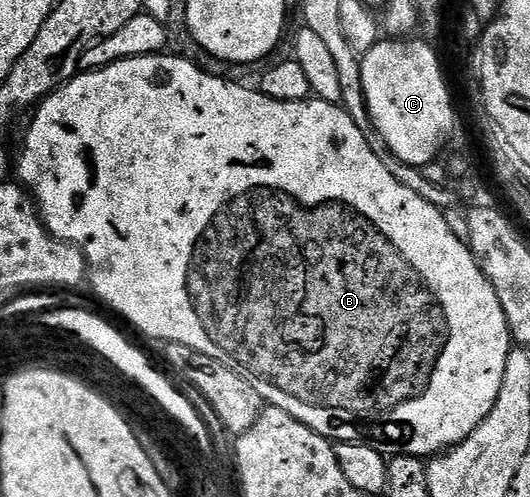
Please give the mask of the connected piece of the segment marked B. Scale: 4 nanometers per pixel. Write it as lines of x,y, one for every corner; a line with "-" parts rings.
163,52
163,53
160,53
160,54
149,54
149,55
148,55
148,56
140,56
140,57
139,57
139,58
125,58
125,59
124,59
124,60
120,60
120,61
119,61
119,62
117,62
117,63
116,63
116,64
112,64
112,65
111,65
111,66
105,66
105,68
103,68
103,70
88,70
88,71
85,71
85,72
78,72
78,73
75,73
75,75
74,75
74,77
73,77
73,78
71,78
71,79
70,79
70,81
68,81
68,82
65,82
65,84
63,84
63,85
62,85
62,87
61,87
61,88
59,88
59,90
54,90
54,91
52,91
52,93
51,93
51,94
50,94
50,95
49,95
49,96
48,96
48,97
46,97
46,98
44,98
44,99
42,99
42,101
41,101
41,102
39,102
39,103
38,103
38,105
37,105
37,107
36,107
36,109
35,109
35,110
34,110
34,111
33,111
33,114
34,114
34,113
35,113
35,114
34,114
34,119
32,119
32,120
31,120
31,122
30,122
30,123
28,123
28,124
27,124
27,126
26,126
26,135
24,135
24,136
23,136
23,138
22,138
22,151
20,151
20,152
19,152
19,154
18,154
18,151
17,151
17,154
16,154
16,178
17,178
17,174
18,174
18,178
19,178
19,179
18,179
18,178
17,178
17,181
18,181
18,182
19,182
19,183
21,183
21,185
22,185
22,186
23,186
23,187
26,187
26,188
28,188
28,190
29,190
29,193
30,193
30,194
31,194
31,195
32,195
32,197
33,197
33,199
34,199
34,201
35,201
35,203
36,203
36,205
37,205
37,208
38,208
38,212
39,212
39,215
40,215
40,217
41,217
41,219
42,219
42,223
43,223
43,224
45,224
45,225
46,225
46,228
47,228
47,230
49,230
49,231
50,231
50,234
51,234
51,235
52,235
52,237
54,237
54,238
59,238
59,239
60,239
60,240
61,240
61,242
70,242
70,243
71,243
71,244
72,244
72,245
74,245
74,246
77,246
77,247
78,247
78,249
79,249
79,250
81,250
81,252
82,252
82,254
83,254
83,256
84,256
84,257
85,257
85,258
86,258
86,268
87,268
87,271
88,271
88,282
89,282
89,285
91,285
91,284
92,284
92,285
94,285
94,290
95,290
95,291
94,291
94,290
93,290
93,293
94,293
94,294
95,294
95,295
96,295
96,298
97,298
97,294
96,294
96,293
98,293
98,298
99,298
99,300
100,300
100,301
102,301
102,302
107,302
107,304
108,304
108,305
110,305
110,306
111,306
111,308
112,308
112,309
114,309
114,310
115,310
115,312
116,312
116,313
118,313
118,314
119,314
119,316
120,316
120,317
122,317
122,318
127,318
127,320
128,320
128,321
130,321
130,322
131,322
131,324
132,324
132,325
134,325
134,326
135,326
135,328
136,328
136,329
138,329
138,330
139,330
139,332
140,332
140,333
142,333
142,334
147,334
147,336
148,336
148,337
150,337
150,338
159,338
159,340
160,340
160,341
162,341
162,344
169,344
169,343
171,343
171,342
175,342
175,343
176,343
176,344
180,344
180,345
181,345
181,346
187,346
187,347
188,347
188,348
192,348
192,349
193,349
193,350
195,350
195,351
196,351
196,352
204,352
204,356
212,356
212,360
220,360
220,364
224,364
224,365
226,365
226,366
227,366
227,367
228,367
228,368
232,368
232,372
236,372
236,376
244,376
244,380
248,380
248,384
250,384
250,385
251,385
251,386
252,386
252,387
254,387
254,388
256,388
256,392
258,392
258,393
259,393
259,394
260,394
260,396
261,396
261,397
262,397
262,400
263,400
263,403
266,403
266,404
269,404
269,405
272,405
272,406
275,406
275,407
276,407
276,408
280,408
280,409
281,409
281,410
283,410
283,411
284,411
284,412
288,412
288,413
289,413
289,414
291,414
291,415
292,415
292,416
293,416
293,418
295,418
295,419
296,419
296,420
300,420
300,421
301,421
301,422
302,422
302,423
304,423
304,424
305,424
305,426
307,426
307,427
308,427
308,428
312,428
312,429
313,429
313,430
314,430
314,431
316,431
316,432
317,432
317,434
319,434
319,435
320,435
320,436
324,436
324,437
325,437
325,438
329,438
329,439
331,439
331,440
333,440
333,441
334,441
334,442
335,442
335,443
340,443
340,442
365,442
365,443
367,443
367,444
369,444
369,445
371,445
371,446
377,446
377,447
379,447
379,448
381,448
381,449
382,449
382,450
383,450
383,451
385,451
385,453
386,453
386,454
387,454
387,455
390,455
390,456
393,456
393,455
395,455
395,454
411,454
411,455
412,455
412,456
416,456
416,457
417,457
417,458
421,458
421,459
423,459
423,460
426,460
426,459
429,459
429,458
430,458
430,457
431,457
431,456
437,456
437,455
439,455
439,454
441,454
441,453
443,453
443,452
445,452
445,451
447,451
447,450
449,450
449,449
450,449
450,447
452,447
452,446
456,446
456,445
458,445
458,443
460,443
460,442
462,442
462,441
463,441
463,440
465,440
465,439
466,439
466,438
467,438
467,436
468,436
468,435
469,435
469,434
470,434
470,433
472,433
472,432
473,432
473,431
474,431
474,429
475,429
475,428
476,428
476,427
478,427
478,425
479,425
479,424
480,424
480,423
482,423
482,421
483,421
483,420
485,420
485,419
486,419
486,417
487,417
487,416
488,416
488,412
492,412
492,408
493,408
493,407
494,407
494,405
495,405
495,404
496,404
496,400
497,400
497,399
498,399
498,397
499,397
499,396
500,396
500,388
501,388
501,387
502,387
502,385
503,385
503,384
504,384
504,372
505,372
505,371
506,371
506,365
507,365
507,364
508,364
508,356
509,356
509,355
510,355
510,352
511,352
511,349
512,349
512,335
511,335
511,332
510,332
510,325
509,325
509,324
508,324
508,320
507,320
507,319
506,319
506,313
505,313
505,312
504,312
504,308
503,308
503,307
502,307
502,305
501,305
501,304
500,304
500,296
496,296
496,288
492,288
492,284
491,284
491,283
490,283
490,281
488,281
488,279
487,279
487,278
486,278
486,277
485,277
485,276
484,276
484,272
483,272
483,271
482,271
482,270
481,270
481,269
480,269
480,267
478,267
478,262
477,262
477,260
476,260
476,259
475,259
475,258
474,258
474,254
473,254
473,252
471,252
471,250
470,250
470,247
469,247
469,245
467,245
467,243
466,243
466,242
465,242
465,241
463,241
463,239
462,239
462,238
461,238
461,237
459,237
459,238
460,238
460,239
458,239
458,238
457,238
457,236
456,236
456,235
454,235
454,230
453,230
453,228
452,228
452,227
450,227
450,222
449,222
449,220
448,220
448,219
446,219
446,218
445,218
445,216
444,216
444,215
442,215
442,214
445,214
445,213
443,213
443,211
442,211
442,210
441,210
441,209
439,209
439,207
436,207
436,206
433,206
433,205
432,205
432,204
431,204
431,202
429,202
429,201
428,201
428,200
424,200
424,199
423,199
423,198
422,198
422,197
421,197
421,196
420,196
420,195
419,195
419,194
417,194
417,193
416,193
416,192
412,192
412,188
404,188
404,184
400,184
400,180
396,180
396,176
392,176
392,172
388,172
388,168
384,168
384,164
383,164
383,163
382,163
382,161
381,161
381,160
380,160
380,156
376,156
376,155
375,155
375,154
374,154
374,153
373,153
373,152
372,152
372,148
371,148
371,147
370,147
370,145
369,145
369,144
368,144
368,140
367,140
367,139
366,139
366,134
365,134
365,133
364,133
364,132
360,132
360,128
356,128
356,124
355,124
355,123
354,123
354,121
353,121
353,120
352,120
352,116
348,116
348,112
347,112
347,111
346,111
346,110
343,110
343,109
342,109
342,107
341,107
341,105
338,105
338,104
335,104
335,103
333,103
333,102
324,102
324,101
322,101
322,99
321,99
321,98
316,98
316,97
311,97
311,98
310,98
310,99
309,99
309,100
307,100
307,101
304,101
304,102
285,102
285,101
284,101
284,100
272,100
272,99
271,99
271,98
270,98
270,97
269,97
269,96
268,96
268,95
267,95
267,94
263,94
263,93
262,93
262,91
261,91
261,89
258,89
258,88
254,88
254,90
249,90
249,88
248,88
248,87
246,87
246,86
237,86
237,84
236,84
236,83
234,83
234,82
225,82
225,80
224,80
224,79
222,79
222,78
217,78
217,76
216,76
216,75
214,75
214,74
205,74
205,72
204,72
204,71
202,71
202,70
201,70
201,69
202,69
202,68
203,68
203,67
202,67
202,66
201,66
201,65
199,65
199,63
196,63
196,62
189,62
189,61
188,61
188,60
186,60
186,59
180,59
180,58
175,58
175,57
174,57
174,56
173,56
173,55
171,55
171,54
169,54
169,53
167,53
167,52

